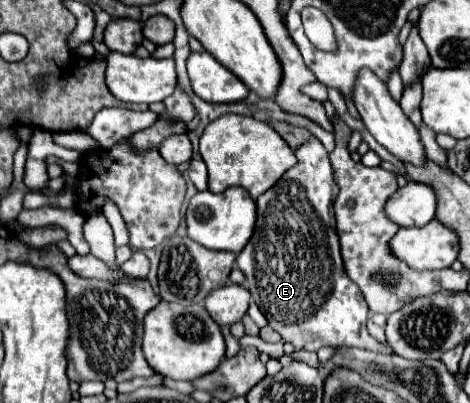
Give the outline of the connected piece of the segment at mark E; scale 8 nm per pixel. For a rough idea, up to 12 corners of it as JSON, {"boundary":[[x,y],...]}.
{"boundary":[[320,140],[258,200],[236,266],[298,350],[394,354],[346,276]]}

